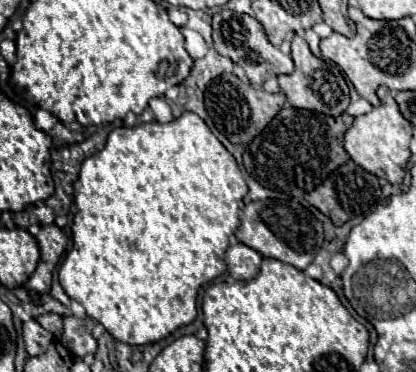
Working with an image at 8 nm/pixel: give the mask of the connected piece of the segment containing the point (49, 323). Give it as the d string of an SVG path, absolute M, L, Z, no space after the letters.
M42 314L38 318L38 322L40 322L42 328L46 328L48 332L52 332L56 338L62 336L62 318L58 314Z

